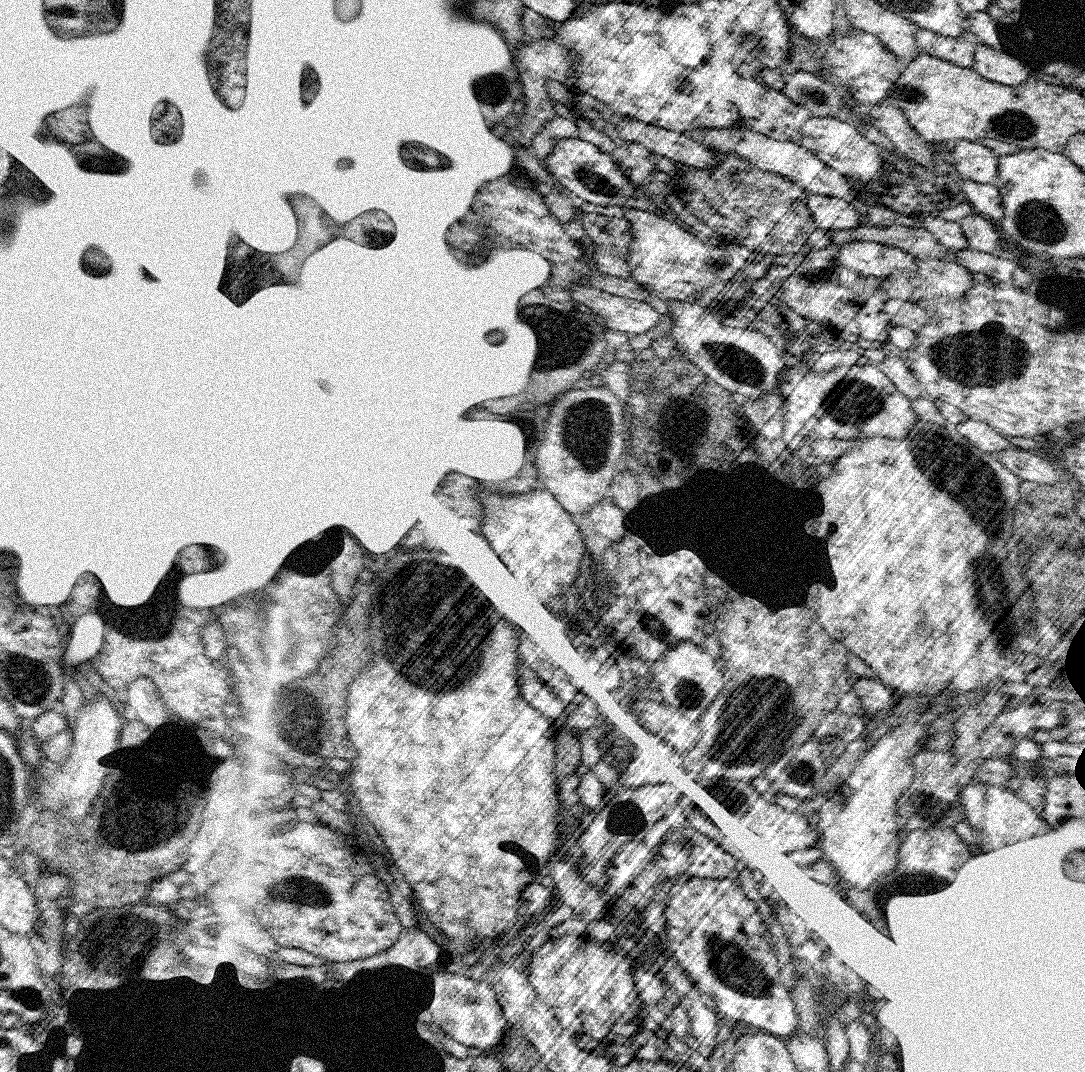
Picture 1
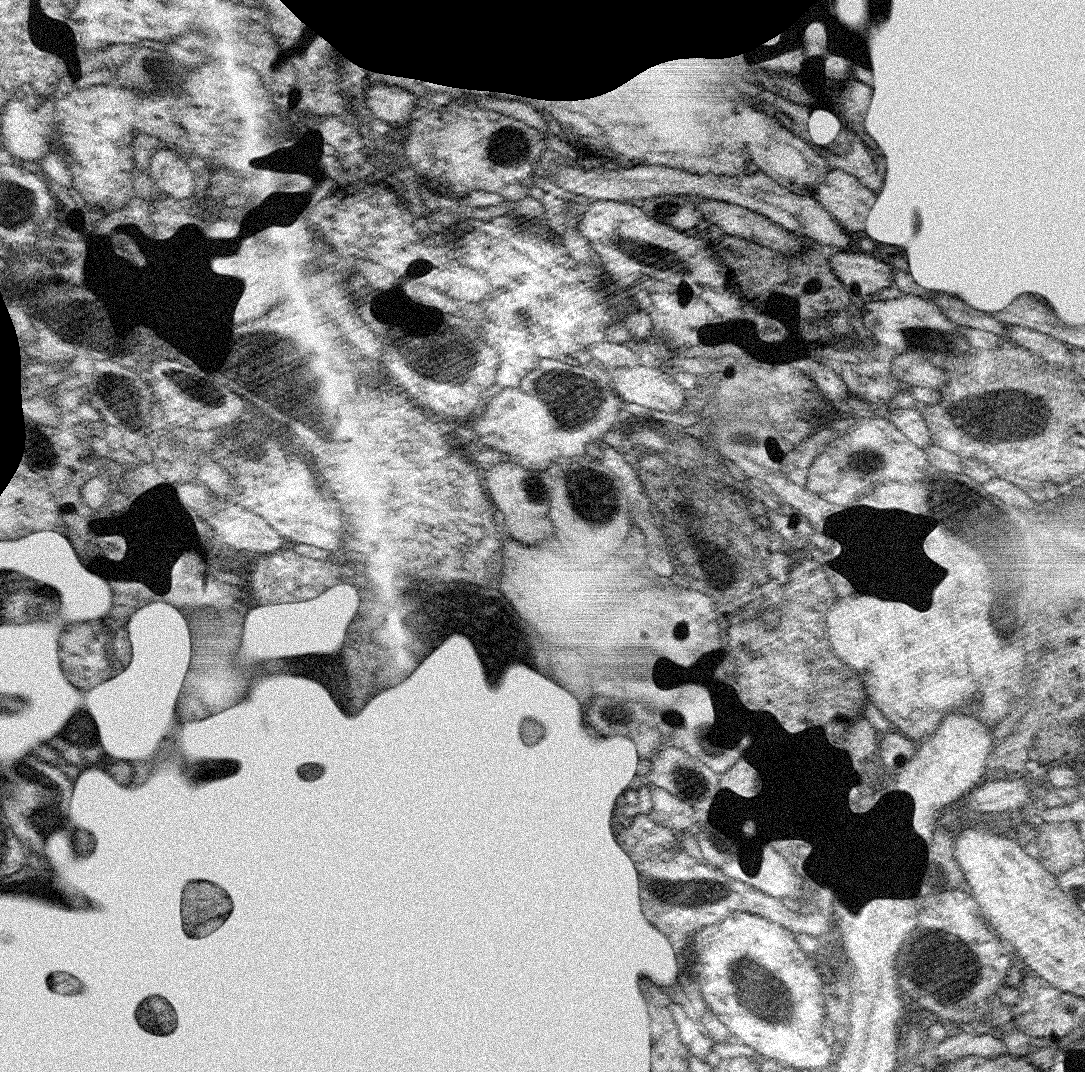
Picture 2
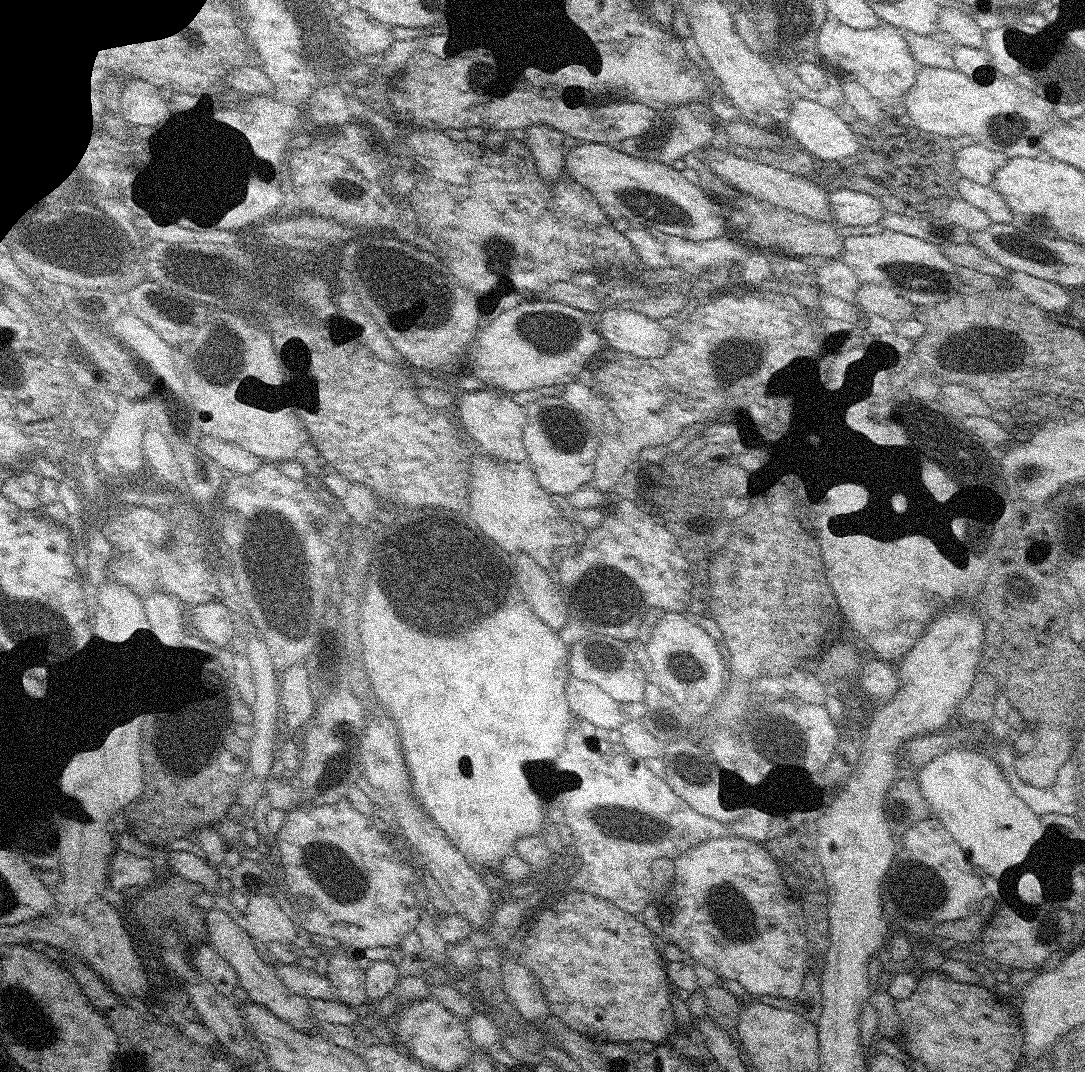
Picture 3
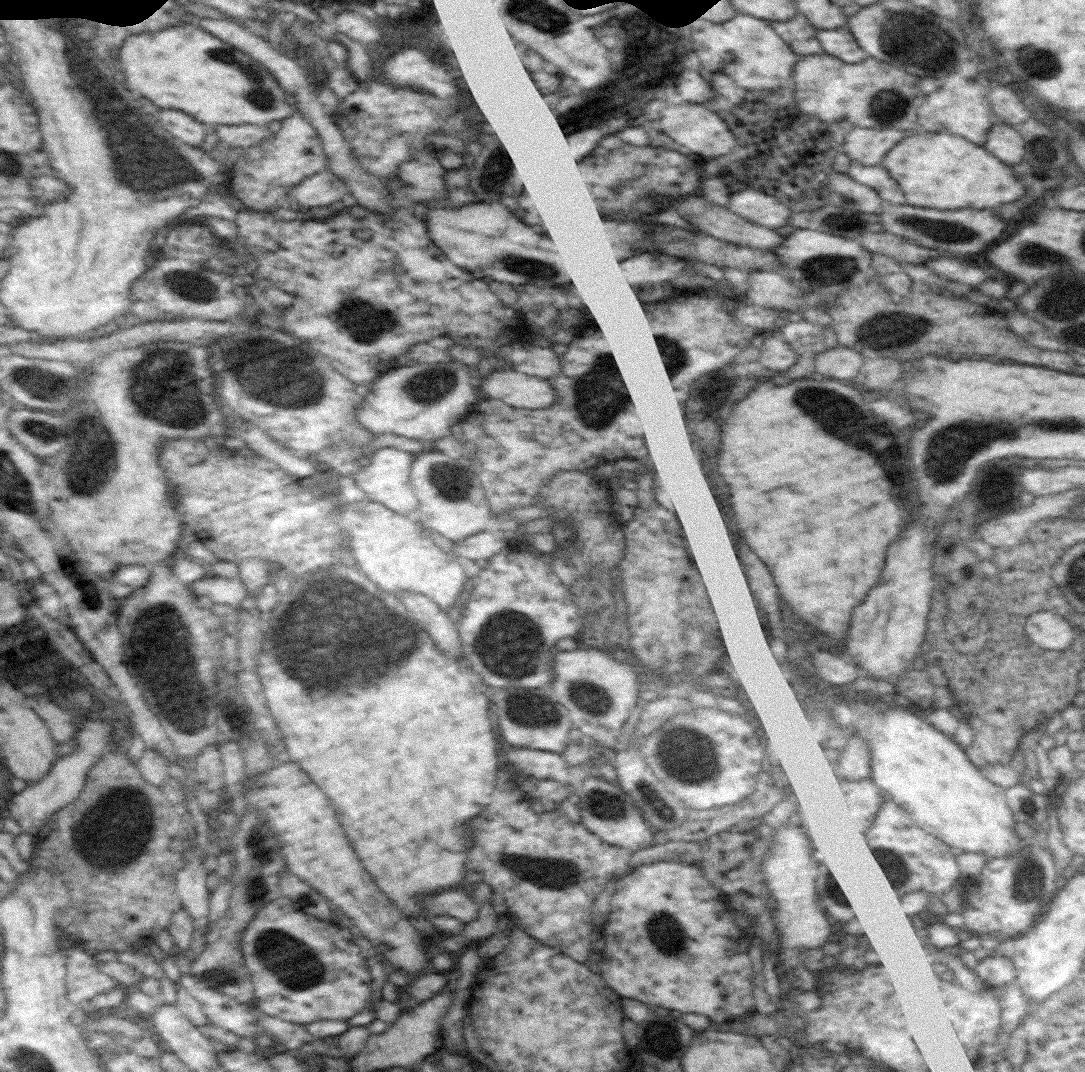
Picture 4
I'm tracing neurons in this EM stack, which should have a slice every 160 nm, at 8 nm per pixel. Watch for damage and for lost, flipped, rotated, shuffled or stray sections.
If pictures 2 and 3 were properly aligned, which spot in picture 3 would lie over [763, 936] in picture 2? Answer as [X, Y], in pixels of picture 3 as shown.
[742, 875]

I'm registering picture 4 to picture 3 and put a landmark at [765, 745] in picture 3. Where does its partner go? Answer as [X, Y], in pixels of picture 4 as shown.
[687, 776]

